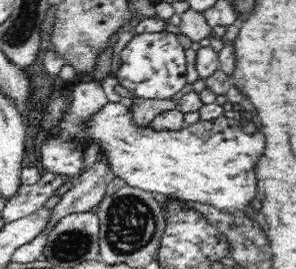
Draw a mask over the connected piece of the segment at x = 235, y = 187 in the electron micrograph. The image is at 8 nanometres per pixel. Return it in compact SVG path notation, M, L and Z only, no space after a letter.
M108 102L104 104L102 109L97 111L89 121L90 130L88 130L88 140L90 140L90 144L98 143L102 150L102 154L106 152L108 162L110 162L110 168L112 172L116 174L115 177L122 177L128 186L151 192L160 198L166 197L172 200L182 200L184 203L202 203L203 205L210 205L212 208L218 209L220 212L224 213L228 212L230 214L235 214L236 212L242 212L245 208L248 208L249 205L258 205L258 185L255 169L258 159L260 159L264 153L264 135L260 130L254 134L245 133L243 128L240 127L240 117L234 116L233 114L225 114L213 120L200 120L196 125L186 126L184 129L180 129L180 131L154 131L151 127L146 127L146 129L137 127L137 125L134 124L134 120L132 120L131 113L131 107L123 105L121 102Z

